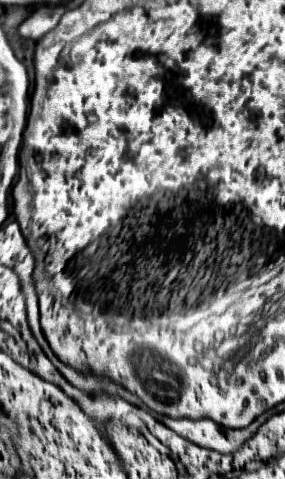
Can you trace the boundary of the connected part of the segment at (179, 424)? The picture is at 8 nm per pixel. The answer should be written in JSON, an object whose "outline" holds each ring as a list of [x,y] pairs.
{"outline":[[[152,413],[160,423],[182,435],[184,439],[206,447],[214,449],[218,453],[232,453],[232,429],[224,429],[212,419],[172,419],[168,415],[156,415]]]}

